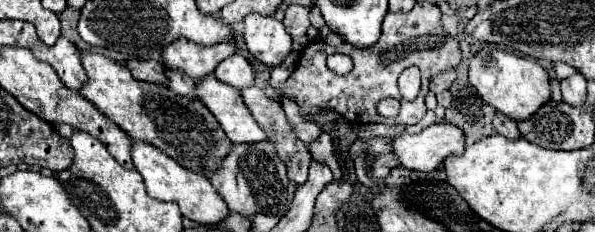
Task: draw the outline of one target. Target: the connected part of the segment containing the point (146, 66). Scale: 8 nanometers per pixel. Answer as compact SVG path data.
M130 59L130 61L122 61L122 65L126 65L130 69L130 73L132 73L134 79L150 81L150 83L160 83L160 85L166 85L168 83L168 79L164 75L162 63L158 63L154 59L148 59L148 61Z

